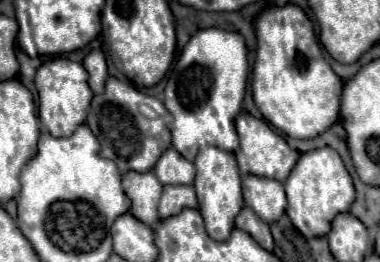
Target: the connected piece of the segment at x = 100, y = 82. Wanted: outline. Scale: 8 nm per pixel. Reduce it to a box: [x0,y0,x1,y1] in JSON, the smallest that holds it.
[83,51,107,93]

